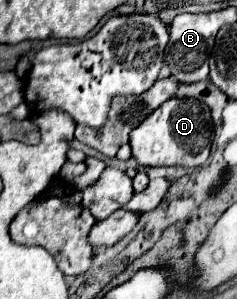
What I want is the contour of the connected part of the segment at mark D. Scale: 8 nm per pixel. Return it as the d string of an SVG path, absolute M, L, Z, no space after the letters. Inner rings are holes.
M168 99L158 111L148 115L130 135L130 147L134 159L144 167L198 167L210 155L212 143L212 119L210 109L198 99Z

